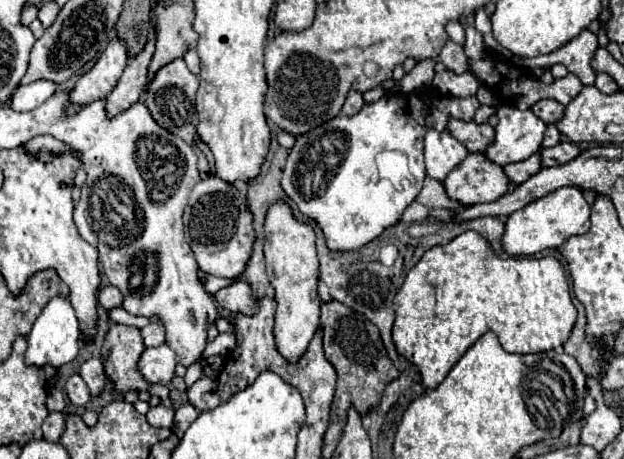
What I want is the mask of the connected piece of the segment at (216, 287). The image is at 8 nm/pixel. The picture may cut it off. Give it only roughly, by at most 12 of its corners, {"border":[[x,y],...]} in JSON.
{"border":[[206,275],[202,285],[208,293],[216,293],[230,285],[230,279]]}

